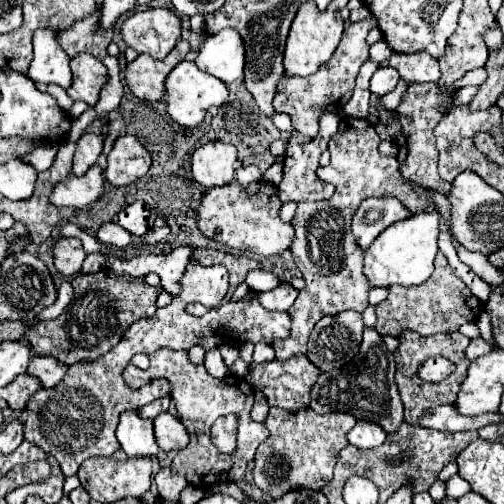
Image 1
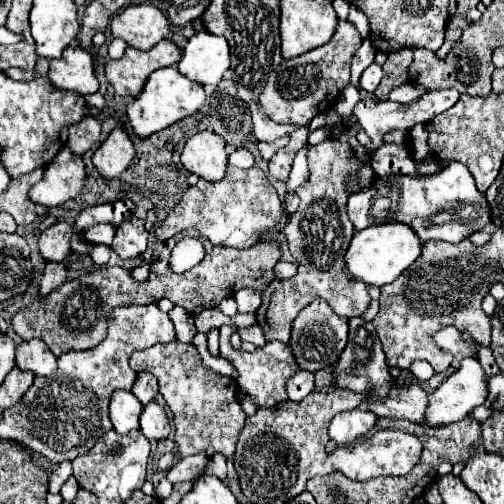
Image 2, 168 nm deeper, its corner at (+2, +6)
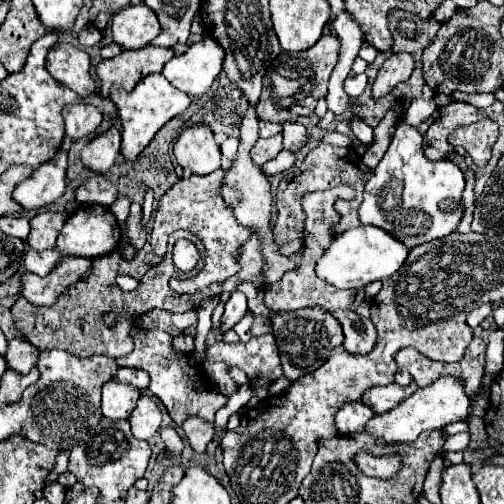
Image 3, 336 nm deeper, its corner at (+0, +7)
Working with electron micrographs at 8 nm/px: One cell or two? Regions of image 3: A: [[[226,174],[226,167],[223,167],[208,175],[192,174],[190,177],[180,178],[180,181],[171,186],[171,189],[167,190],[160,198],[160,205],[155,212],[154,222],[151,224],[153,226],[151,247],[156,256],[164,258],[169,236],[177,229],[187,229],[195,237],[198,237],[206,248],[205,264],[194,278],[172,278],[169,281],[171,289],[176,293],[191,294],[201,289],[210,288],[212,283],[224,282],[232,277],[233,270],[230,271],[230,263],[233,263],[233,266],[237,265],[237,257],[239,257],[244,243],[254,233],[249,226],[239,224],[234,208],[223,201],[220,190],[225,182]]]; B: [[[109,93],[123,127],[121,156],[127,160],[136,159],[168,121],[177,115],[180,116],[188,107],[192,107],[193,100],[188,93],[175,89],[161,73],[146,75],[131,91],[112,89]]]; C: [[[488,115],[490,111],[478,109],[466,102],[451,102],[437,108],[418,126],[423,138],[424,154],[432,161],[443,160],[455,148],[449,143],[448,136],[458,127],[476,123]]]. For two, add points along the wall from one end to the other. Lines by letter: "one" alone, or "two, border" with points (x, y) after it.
A: one
B: one
C: one

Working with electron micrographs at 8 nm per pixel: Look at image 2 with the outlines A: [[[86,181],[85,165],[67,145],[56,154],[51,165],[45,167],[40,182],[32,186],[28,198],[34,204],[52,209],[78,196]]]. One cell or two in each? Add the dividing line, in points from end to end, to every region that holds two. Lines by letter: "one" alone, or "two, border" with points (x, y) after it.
A: one

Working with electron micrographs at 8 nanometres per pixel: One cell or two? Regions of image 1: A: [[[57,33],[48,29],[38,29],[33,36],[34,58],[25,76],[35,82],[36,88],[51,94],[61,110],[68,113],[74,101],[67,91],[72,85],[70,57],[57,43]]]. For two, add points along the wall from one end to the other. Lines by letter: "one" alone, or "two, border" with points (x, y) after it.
A: two, border (35, 83), (51, 82), (66, 91)

